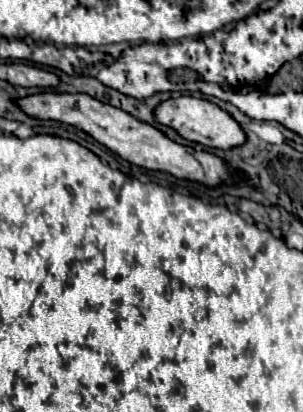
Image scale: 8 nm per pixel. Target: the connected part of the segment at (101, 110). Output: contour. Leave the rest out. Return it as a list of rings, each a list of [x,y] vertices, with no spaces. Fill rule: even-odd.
[[[42,92],[42,94],[30,94],[30,96],[24,96],[24,98],[18,98],[16,104],[30,118],[36,118],[36,120],[56,120],[56,122],[70,124],[70,126],[90,134],[94,140],[104,144],[108,150],[116,152],[120,158],[124,158],[124,160],[128,160],[128,162],[132,162],[136,166],[142,166],[142,168],[148,168],[148,170],[170,172],[176,178],[202,182],[206,186],[218,186],[222,182],[230,182],[232,180],[230,178],[232,172],[228,172],[228,166],[218,156],[214,156],[210,152],[198,152],[198,150],[194,150],[190,146],[176,144],[176,142],[168,140],[154,126],[136,120],[134,116],[126,114],[120,108],[114,108],[110,104],[104,104],[104,102],[98,102],[96,98],[92,98],[88,94]]]

